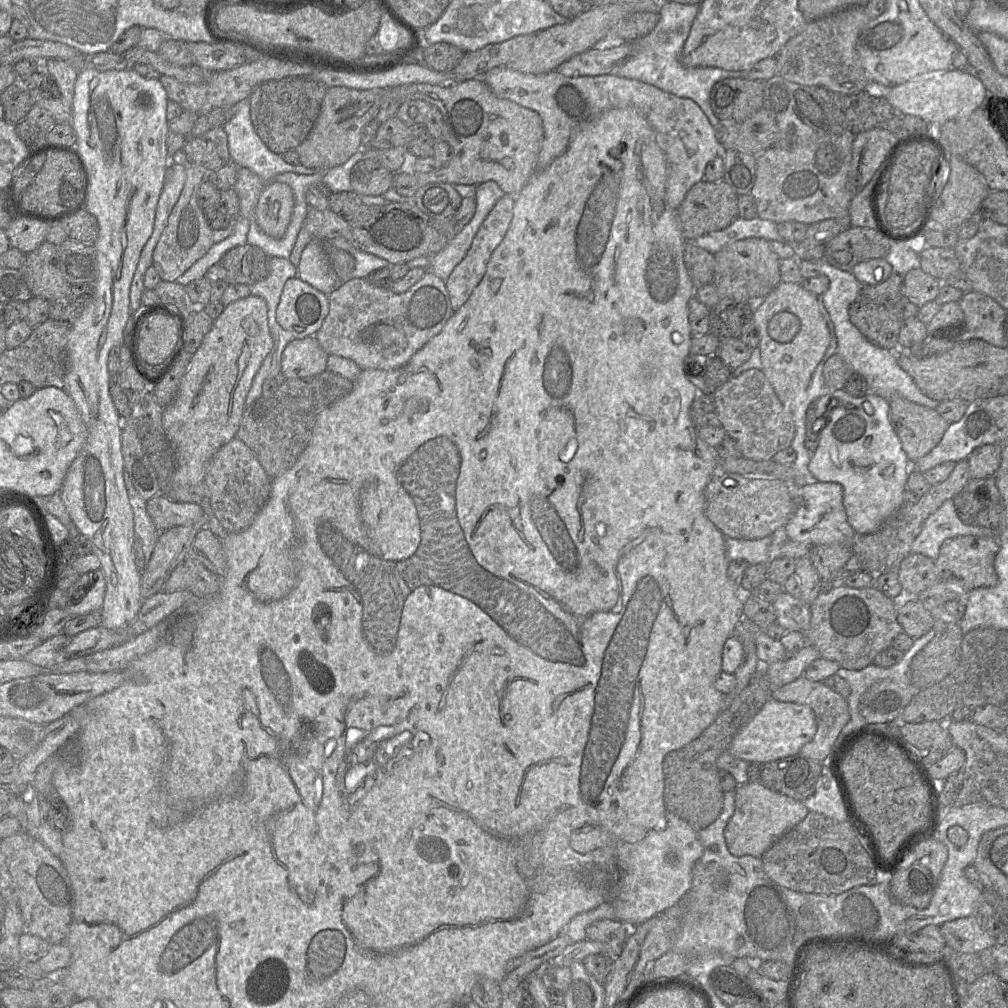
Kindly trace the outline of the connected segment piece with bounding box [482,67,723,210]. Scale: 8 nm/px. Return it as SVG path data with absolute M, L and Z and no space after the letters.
M495 67L485 73L482 81L498 98L515 102L540 116L544 136L537 158L537 170L544 170L564 154L575 132L589 126L603 112L615 108L634 108L654 130L656 141L667 161L665 199L674 210L679 208L687 192L703 179L707 164L723 152L713 126L693 100L637 80L613 74L569 78L555 70L533 75L508 67Z

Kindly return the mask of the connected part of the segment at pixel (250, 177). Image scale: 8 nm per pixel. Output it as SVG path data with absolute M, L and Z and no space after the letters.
M238 167L237 179L233 189L240 201L240 216L249 220L254 220L254 212L267 182L263 181L251 170Z

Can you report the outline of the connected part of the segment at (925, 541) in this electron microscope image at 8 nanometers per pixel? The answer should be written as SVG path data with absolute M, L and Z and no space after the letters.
M953 499L945 501L924 523L911 546L911 553L936 560L946 539L956 536L995 536L999 529L964 524L957 516Z

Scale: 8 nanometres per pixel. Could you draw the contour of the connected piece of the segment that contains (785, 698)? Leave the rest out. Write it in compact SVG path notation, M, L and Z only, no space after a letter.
M804 677L776 688L773 690L771 698L781 702L807 705L813 710L817 721L817 732L814 738L801 748L799 754L817 762L826 763L839 734L851 717L847 699L824 685L823 682L810 681Z

